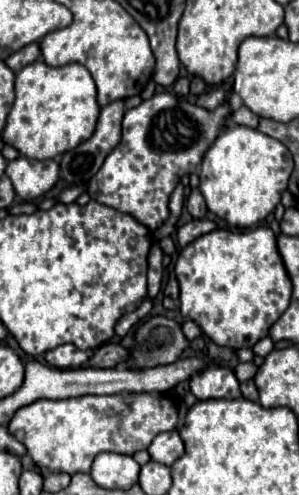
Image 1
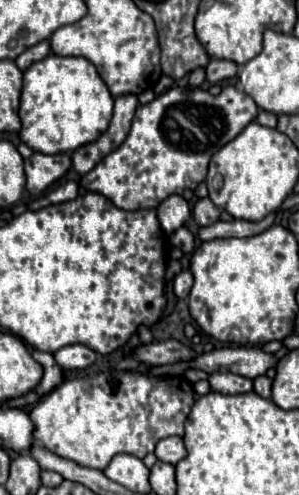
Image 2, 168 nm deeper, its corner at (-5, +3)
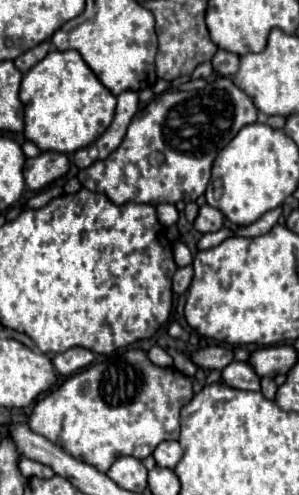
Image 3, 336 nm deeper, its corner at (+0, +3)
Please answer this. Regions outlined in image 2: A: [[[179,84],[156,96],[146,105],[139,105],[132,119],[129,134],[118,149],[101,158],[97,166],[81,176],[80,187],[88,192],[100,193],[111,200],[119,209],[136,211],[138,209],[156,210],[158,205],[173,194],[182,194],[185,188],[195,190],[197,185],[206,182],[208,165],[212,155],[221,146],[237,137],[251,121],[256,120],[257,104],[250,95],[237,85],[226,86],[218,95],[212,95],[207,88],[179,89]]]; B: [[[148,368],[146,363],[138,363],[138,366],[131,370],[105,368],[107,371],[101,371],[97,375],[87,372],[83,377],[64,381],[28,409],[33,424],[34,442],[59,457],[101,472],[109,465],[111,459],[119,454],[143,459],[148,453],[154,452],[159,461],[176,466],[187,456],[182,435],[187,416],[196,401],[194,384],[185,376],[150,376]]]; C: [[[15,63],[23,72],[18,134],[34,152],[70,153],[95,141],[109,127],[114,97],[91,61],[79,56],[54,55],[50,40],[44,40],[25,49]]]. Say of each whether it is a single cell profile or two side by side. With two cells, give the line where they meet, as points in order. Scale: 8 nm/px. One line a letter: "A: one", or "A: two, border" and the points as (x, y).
A: one
B: two, border (181, 436), (165, 436), (154, 447), (154, 451)
C: two, border (51, 54), (49, 53), (43, 58), (36, 60), (23, 72)

